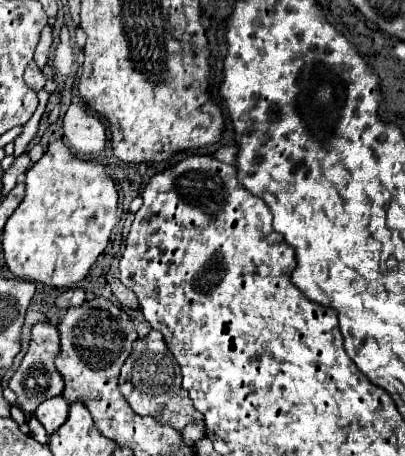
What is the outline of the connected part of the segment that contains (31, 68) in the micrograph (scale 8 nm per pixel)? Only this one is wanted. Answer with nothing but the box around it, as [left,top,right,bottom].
[24,61,46,91]

